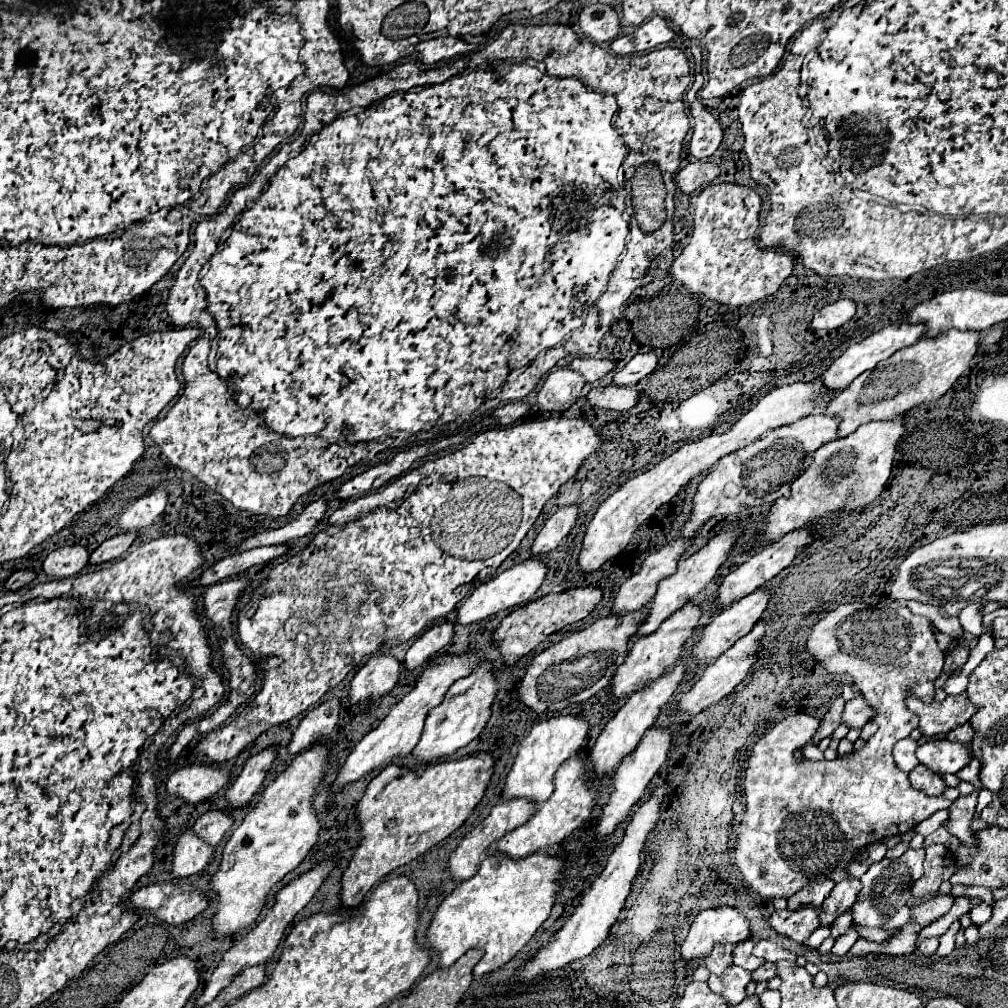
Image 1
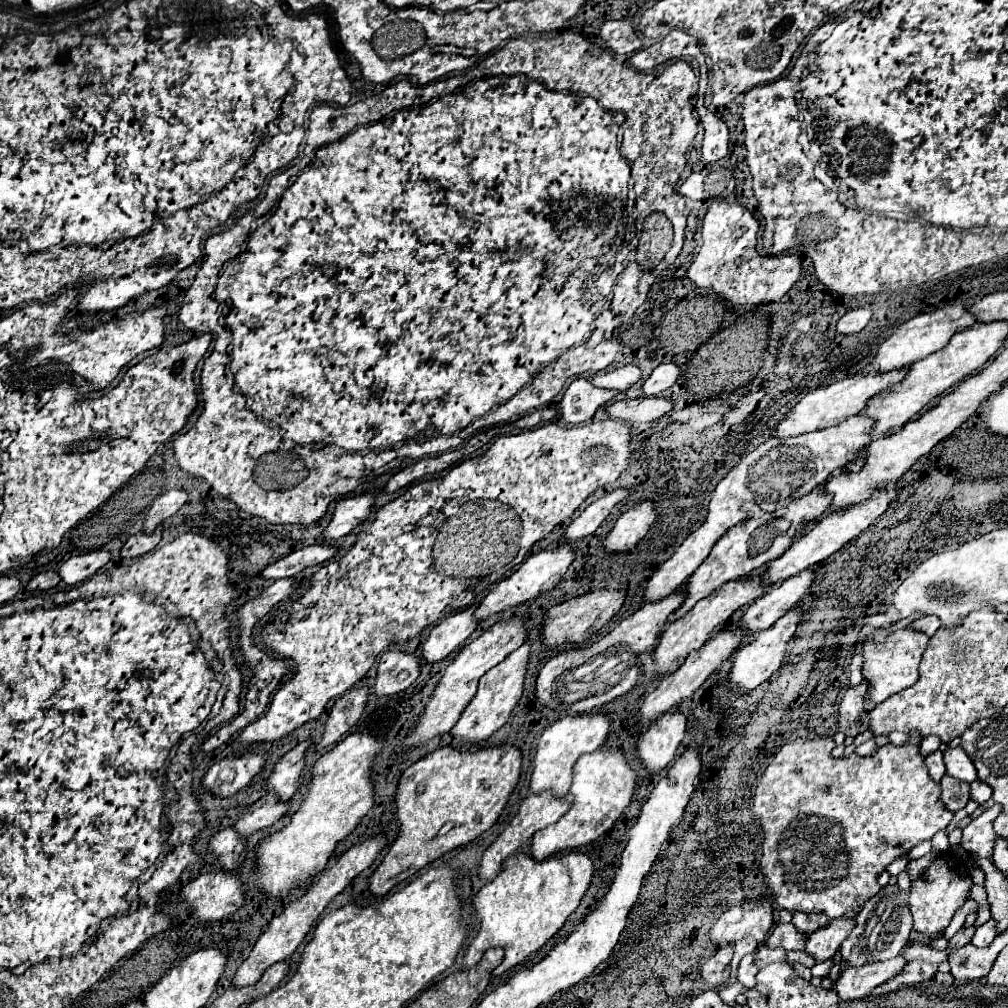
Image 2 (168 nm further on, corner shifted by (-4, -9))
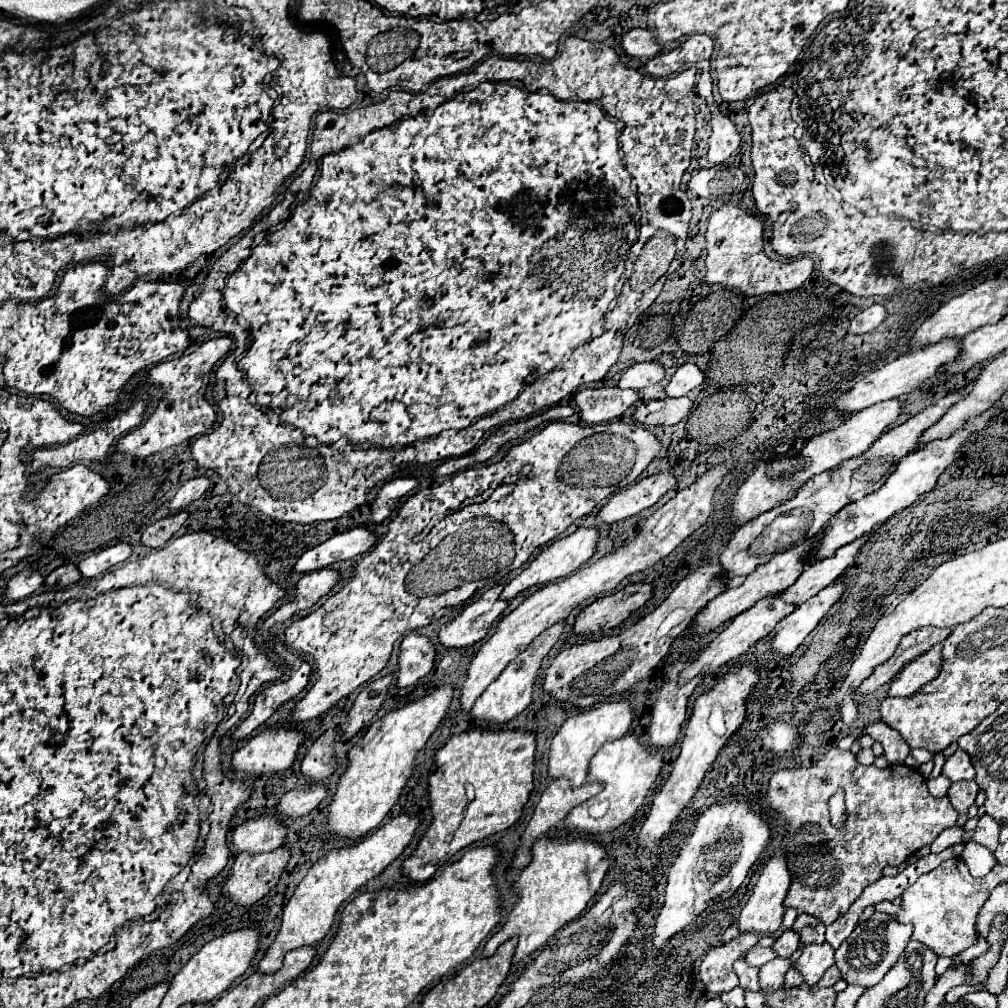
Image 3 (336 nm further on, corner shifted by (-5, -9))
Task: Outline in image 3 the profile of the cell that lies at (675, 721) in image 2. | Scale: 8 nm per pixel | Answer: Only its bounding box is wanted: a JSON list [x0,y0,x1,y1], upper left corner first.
[647,660,699,748]

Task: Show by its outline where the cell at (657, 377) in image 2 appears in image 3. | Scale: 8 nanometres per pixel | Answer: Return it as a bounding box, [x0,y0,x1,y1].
[665,364,703,398]

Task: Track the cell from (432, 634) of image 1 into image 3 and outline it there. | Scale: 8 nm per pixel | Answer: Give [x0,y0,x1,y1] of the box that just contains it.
[439,586,507,648]

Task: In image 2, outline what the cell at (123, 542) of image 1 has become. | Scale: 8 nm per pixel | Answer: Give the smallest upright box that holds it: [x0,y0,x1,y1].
[122,526,162,558]

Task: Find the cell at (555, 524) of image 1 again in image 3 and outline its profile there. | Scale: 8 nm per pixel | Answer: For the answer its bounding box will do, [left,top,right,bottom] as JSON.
[595,474,675,524]

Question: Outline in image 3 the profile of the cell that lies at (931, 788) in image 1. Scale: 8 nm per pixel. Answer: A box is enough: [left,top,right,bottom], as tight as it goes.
[947,780,979,812]

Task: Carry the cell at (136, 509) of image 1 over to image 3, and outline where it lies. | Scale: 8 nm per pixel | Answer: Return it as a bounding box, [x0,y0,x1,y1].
[169,476,209,514]

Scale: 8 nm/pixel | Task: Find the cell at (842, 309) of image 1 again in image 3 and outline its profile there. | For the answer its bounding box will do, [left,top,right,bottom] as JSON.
[849,304,887,334]

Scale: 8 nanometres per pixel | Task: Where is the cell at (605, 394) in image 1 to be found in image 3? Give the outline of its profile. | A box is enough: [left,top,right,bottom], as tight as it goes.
[633,398,693,426]

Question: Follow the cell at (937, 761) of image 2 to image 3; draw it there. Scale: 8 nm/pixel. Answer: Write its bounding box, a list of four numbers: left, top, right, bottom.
[927,774,951,796]

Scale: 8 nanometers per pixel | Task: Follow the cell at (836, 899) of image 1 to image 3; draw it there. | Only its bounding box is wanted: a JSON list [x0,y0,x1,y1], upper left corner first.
[795,942,835,984]

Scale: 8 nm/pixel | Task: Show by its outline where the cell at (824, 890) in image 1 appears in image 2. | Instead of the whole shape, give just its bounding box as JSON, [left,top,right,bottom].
[792,912,828,934]

